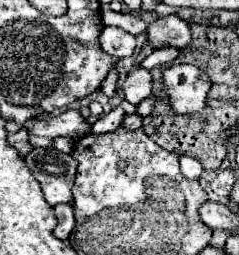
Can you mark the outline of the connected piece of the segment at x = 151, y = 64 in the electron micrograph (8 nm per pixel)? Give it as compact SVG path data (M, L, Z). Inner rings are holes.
M164 47L164 49L156 49L154 53L150 53L140 65L146 69L154 69L158 65L168 65L174 61L174 55L178 55L176 47Z

